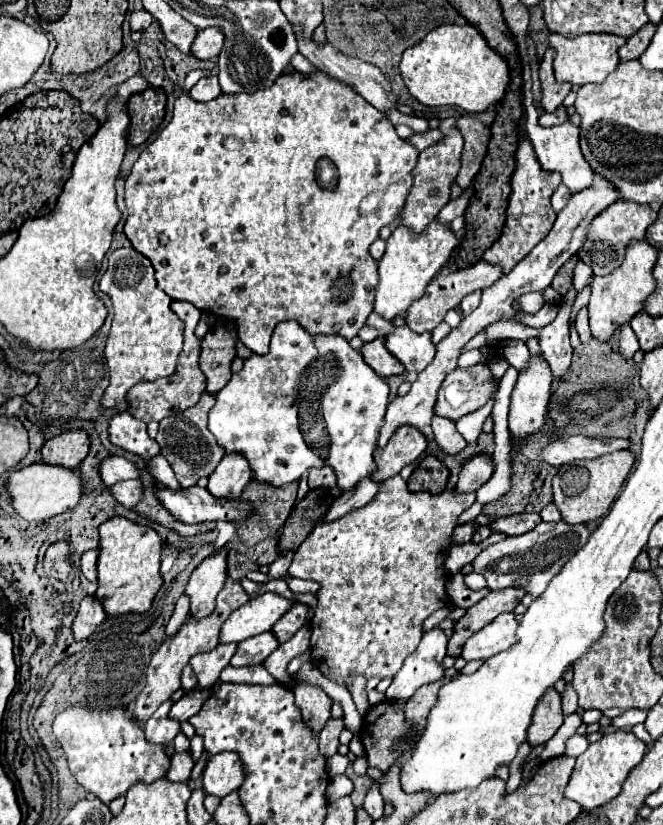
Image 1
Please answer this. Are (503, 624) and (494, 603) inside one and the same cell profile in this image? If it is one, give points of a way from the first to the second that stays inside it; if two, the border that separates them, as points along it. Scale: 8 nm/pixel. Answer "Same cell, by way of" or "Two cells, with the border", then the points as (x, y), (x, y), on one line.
Two cells, with the border (462, 656), (466, 641), (476, 631), (492, 622), (498, 615), (513, 612)

